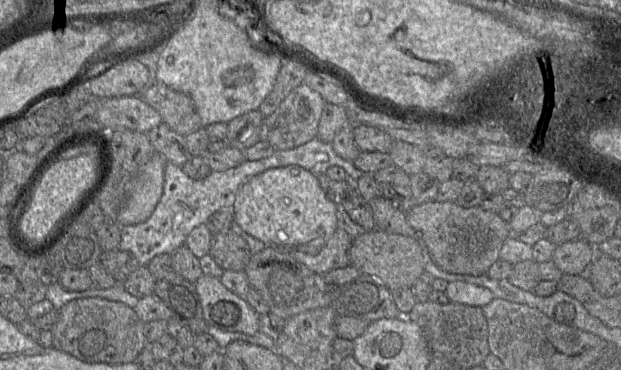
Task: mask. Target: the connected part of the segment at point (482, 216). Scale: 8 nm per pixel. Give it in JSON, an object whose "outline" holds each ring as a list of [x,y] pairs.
{"outline":[[[428,201],[416,204],[406,216],[429,251],[434,265],[443,272],[460,275],[486,275],[489,268],[500,259],[499,253],[511,236],[508,222],[498,212],[480,206],[465,208],[456,201]]]}

